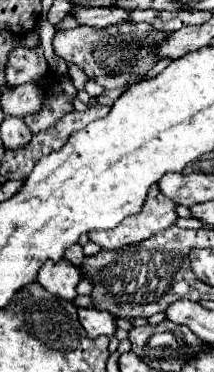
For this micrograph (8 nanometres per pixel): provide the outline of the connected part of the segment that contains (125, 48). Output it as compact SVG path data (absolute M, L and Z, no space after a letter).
M118 22L110 28L74 28L56 32L52 44L56 56L64 58L70 64L76 64L84 74L98 82L102 88L122 88L122 86L134 86L142 82L144 74L156 64L154 50L166 36L156 32L150 24L138 22Z

